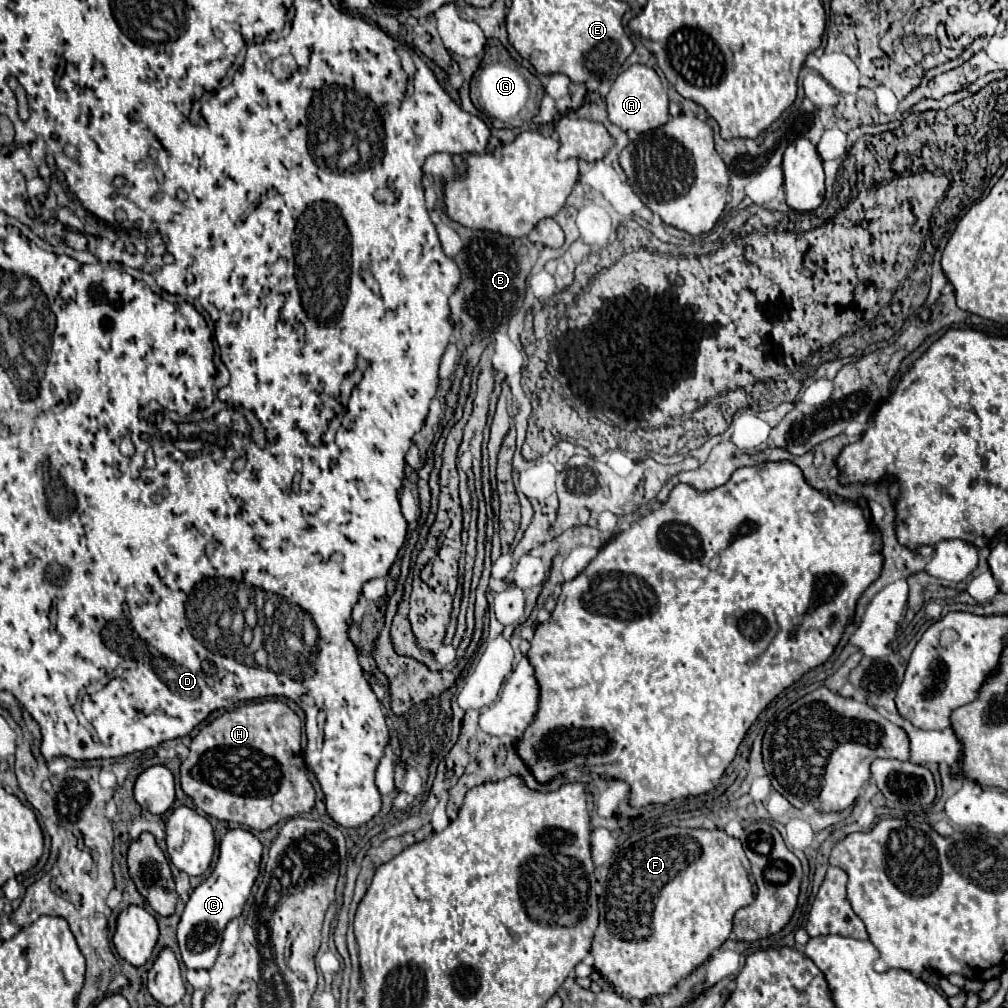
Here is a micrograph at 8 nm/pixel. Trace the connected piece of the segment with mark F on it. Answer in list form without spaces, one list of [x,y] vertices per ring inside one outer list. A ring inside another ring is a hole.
[[[675,826],[661,828],[661,830],[641,838],[633,846],[621,850],[617,860],[609,868],[607,888],[605,888],[605,894],[599,898],[599,926],[595,930],[595,938],[593,938],[593,946],[591,946],[591,954],[595,958],[593,966],[605,978],[609,978],[613,982],[615,990],[623,990],[623,994],[629,992],[629,996],[635,996],[641,1002],[653,994],[667,994],[679,980],[683,980],[697,966],[701,966],[713,954],[713,950],[717,950],[729,938],[729,934],[733,930],[733,914],[739,908],[751,904],[753,900],[755,900],[755,892],[753,892],[753,882],[751,882],[749,870],[747,870],[747,856],[737,838],[727,836],[725,830],[693,830],[693,828],[675,828]]]

